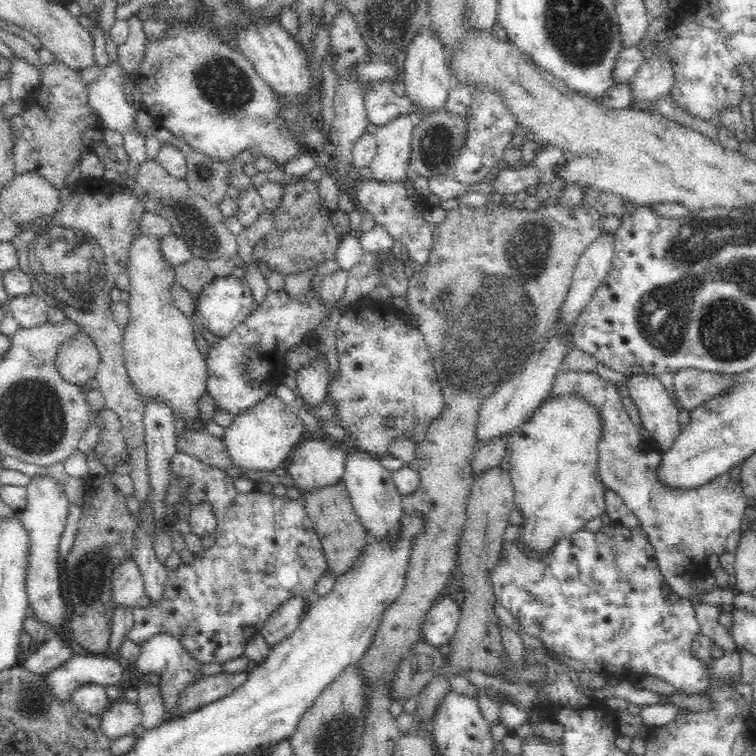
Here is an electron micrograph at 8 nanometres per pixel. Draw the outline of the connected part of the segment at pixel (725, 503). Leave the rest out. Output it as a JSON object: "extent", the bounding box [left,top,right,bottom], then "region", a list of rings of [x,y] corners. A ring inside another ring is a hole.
{"extent":[545,368,746,651],"region":[[[564,368],[555,374],[545,400],[568,396],[581,398],[600,415],[598,477],[604,486],[618,493],[626,507],[636,515],[640,529],[654,545],[656,560],[667,585],[682,598],[692,600],[700,633],[726,651],[738,650],[730,630],[720,623],[719,606],[706,602],[696,584],[711,575],[708,566],[711,557],[734,553],[742,537],[740,523],[746,499],[737,479],[724,473],[692,488],[672,487],[658,475],[663,451],[652,440],[642,436],[640,428],[628,417],[620,399],[618,384],[602,379],[596,372],[576,372]]]}

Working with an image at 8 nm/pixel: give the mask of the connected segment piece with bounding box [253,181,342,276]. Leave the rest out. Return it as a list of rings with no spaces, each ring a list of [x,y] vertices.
[[[318,183],[306,190],[283,189],[284,196],[278,208],[271,214],[274,228],[254,246],[257,263],[265,262],[272,272],[286,276],[316,269],[322,262],[335,258],[342,237],[335,231],[330,220],[331,211],[318,203]]]

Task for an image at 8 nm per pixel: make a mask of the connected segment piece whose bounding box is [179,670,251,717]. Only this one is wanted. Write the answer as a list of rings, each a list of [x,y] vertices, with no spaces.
[[[251,670],[239,673],[229,673],[223,671],[215,675],[208,675],[198,680],[193,687],[186,688],[186,692],[180,696],[181,717],[188,712],[198,710],[204,704],[210,704],[214,700],[220,700],[223,696],[228,696],[236,688],[240,688],[246,680]]]

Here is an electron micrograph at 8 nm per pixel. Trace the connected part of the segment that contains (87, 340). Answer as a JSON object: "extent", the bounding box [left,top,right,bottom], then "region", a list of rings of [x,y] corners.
{"extent":[56,327,101,387],"region":[[[82,327],[72,333],[58,349],[56,365],[59,374],[66,380],[74,384],[86,387],[86,382],[95,377],[101,364],[100,349],[89,332]]]}

